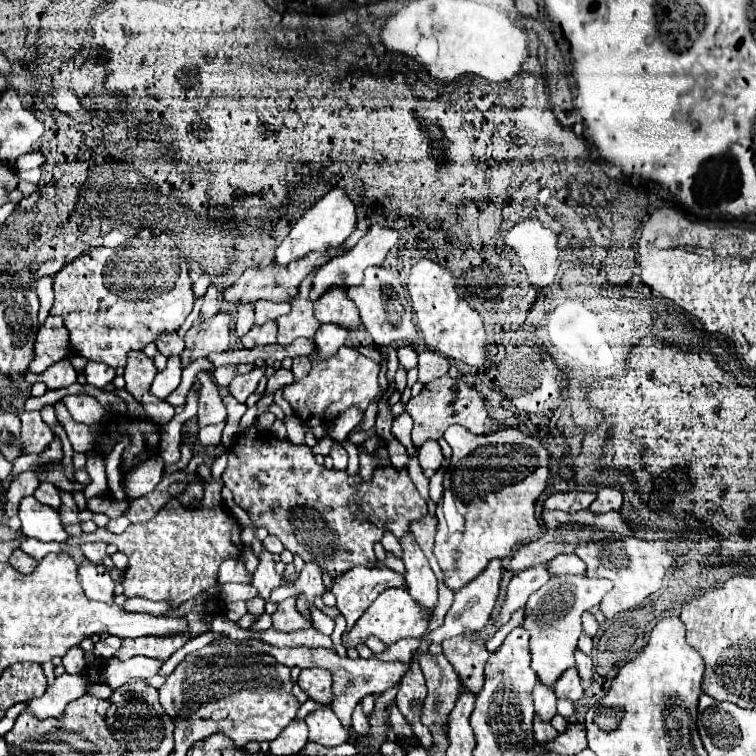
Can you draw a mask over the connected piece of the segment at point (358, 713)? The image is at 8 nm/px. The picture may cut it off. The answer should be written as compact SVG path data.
M358 702L356 710L354 710L354 714L352 714L352 726L354 726L354 730L358 732L358 736L364 736L364 734L368 734L368 728L370 728L370 724L368 724L368 718L366 718L366 714L362 712L362 702Z

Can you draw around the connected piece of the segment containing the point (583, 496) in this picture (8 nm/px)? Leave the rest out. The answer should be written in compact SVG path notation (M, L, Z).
M560 492L560 494L552 494L550 498L546 498L544 508L574 514L574 512L588 508L594 502L594 498L596 498L596 494L592 494L592 492Z

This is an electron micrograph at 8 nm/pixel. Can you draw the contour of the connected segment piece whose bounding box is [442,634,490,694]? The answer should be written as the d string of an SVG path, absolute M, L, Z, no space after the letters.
M478 634L478 640L470 640L466 636L448 638L446 642L442 642L442 650L460 680L466 682L466 686L474 694L478 694L484 686L484 664L490 656L484 646L482 634Z

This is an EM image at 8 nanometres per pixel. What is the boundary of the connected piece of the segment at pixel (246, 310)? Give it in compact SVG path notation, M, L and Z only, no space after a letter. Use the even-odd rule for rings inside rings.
M238 306L236 312L236 338L242 338L254 326L254 308L252 306Z

